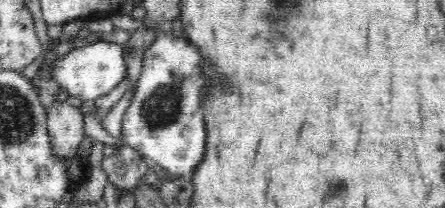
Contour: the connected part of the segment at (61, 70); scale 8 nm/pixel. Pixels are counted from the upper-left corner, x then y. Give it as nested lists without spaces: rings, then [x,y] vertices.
[[[96,41],[88,44],[86,50],[76,50],[72,56],[56,62],[54,79],[60,88],[67,89],[68,96],[75,96],[82,101],[96,100],[114,90],[127,76],[127,66],[122,45],[109,41]]]

